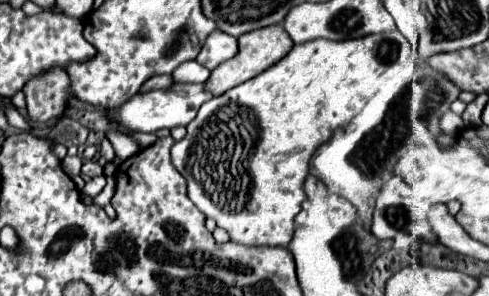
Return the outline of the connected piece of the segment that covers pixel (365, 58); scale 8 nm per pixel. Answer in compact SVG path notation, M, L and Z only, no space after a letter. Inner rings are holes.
M402 32L370 34L370 36L364 36L364 38L342 40L342 42L312 40L312 42L294 46L292 52L288 52L288 56L284 56L280 62L276 62L274 66L270 66L268 70L264 70L256 78L252 78L244 84L238 84L236 88L230 88L228 92L208 100L204 106L200 106L198 116L188 124L186 138L172 146L172 164L188 180L190 200L206 216L212 216L220 228L226 228L226 232L230 234L230 240L236 242L236 244L244 244L244 246L288 246L288 242L292 240L292 234L294 234L294 216L300 212L300 204L306 198L306 194L302 190L302 184L304 184L304 178L308 176L308 160L310 160L312 152L316 150L316 146L320 146L320 142L326 142L338 126L348 124L364 108L364 104L370 100L370 96L376 94L376 90L380 86L380 80L388 78L392 74L392 70L400 70L404 64L408 64L412 60L412 52L414 50L412 50L410 42L406 40L406 36Z

